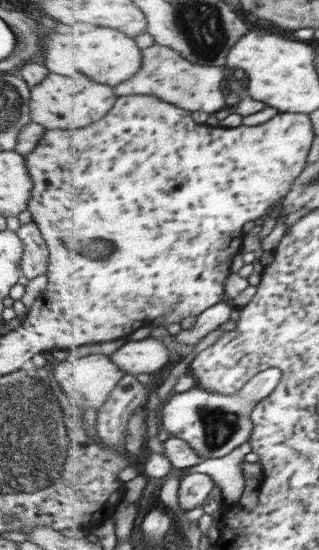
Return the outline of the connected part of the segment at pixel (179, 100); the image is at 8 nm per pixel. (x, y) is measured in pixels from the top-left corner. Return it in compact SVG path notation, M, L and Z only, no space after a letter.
M155 43L143 49L143 67L137 75L131 77L131 81L125 81L125 85L117 85L117 95L131 97L131 95L157 95L165 97L165 101L173 101L175 105L181 105L189 111L205 111L215 113L223 109L225 97L229 93L230 83L225 79L227 67L205 67L195 65L185 59L181 53L165 45Z

